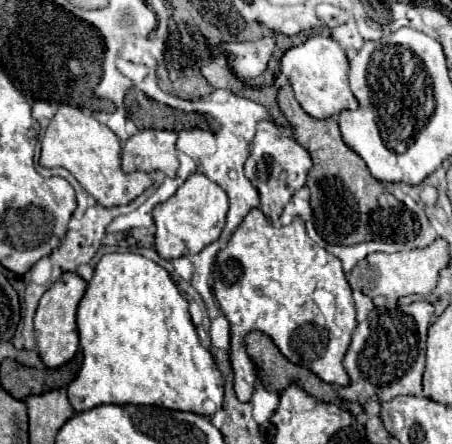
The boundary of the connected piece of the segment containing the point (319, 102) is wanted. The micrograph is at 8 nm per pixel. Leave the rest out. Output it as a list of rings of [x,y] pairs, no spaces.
[[[311,36],[307,42],[293,46],[281,58],[281,72],[287,76],[297,102],[313,118],[329,118],[341,110],[355,110],[357,100],[349,90],[349,62],[345,50],[329,36]]]

